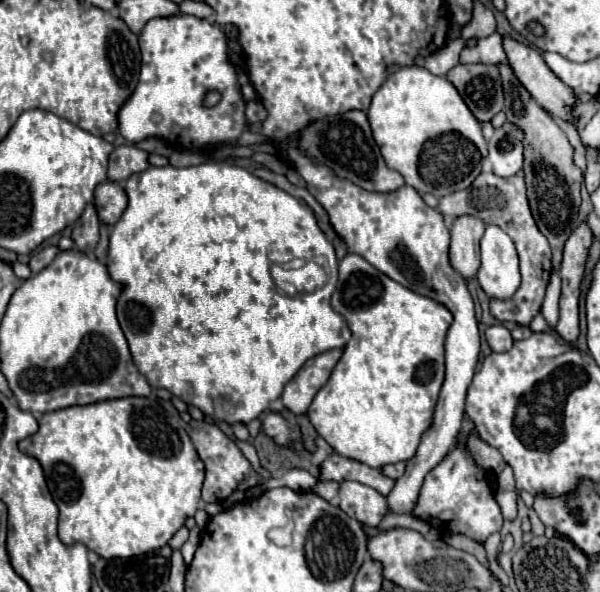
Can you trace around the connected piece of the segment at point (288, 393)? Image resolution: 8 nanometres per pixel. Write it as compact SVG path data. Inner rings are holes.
M329 350L323 354L317 354L315 358L307 360L303 364L303 370L295 374L291 382L287 382L283 390L283 404L287 410L291 410L295 416L305 414L313 396L317 390L329 380L329 374L333 372L333 366L339 362L343 350Z

